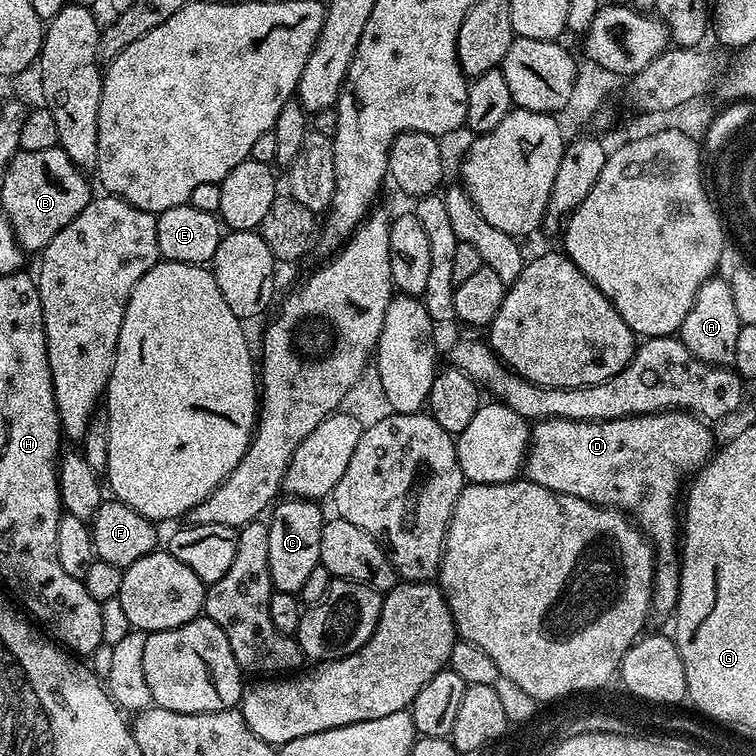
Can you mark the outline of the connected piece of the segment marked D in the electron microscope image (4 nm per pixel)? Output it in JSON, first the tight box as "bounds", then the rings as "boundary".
{"bounds":[526,410,713,617],"boundary":[[[683,410],[670,412],[651,412],[641,416],[627,416],[626,418],[614,418],[613,420],[541,420],[533,423],[530,428],[530,443],[526,457],[526,476],[538,486],[546,486],[555,492],[570,494],[574,498],[582,498],[591,504],[603,504],[605,508],[615,508],[627,514],[638,525],[641,532],[648,537],[656,558],[656,579],[654,581],[654,595],[652,597],[651,615],[671,617],[676,611],[678,594],[680,593],[680,560],[681,553],[678,551],[678,506],[676,510],[676,495],[680,492],[680,476],[688,471],[699,469],[713,455],[712,432],[701,417],[694,416]]]}

